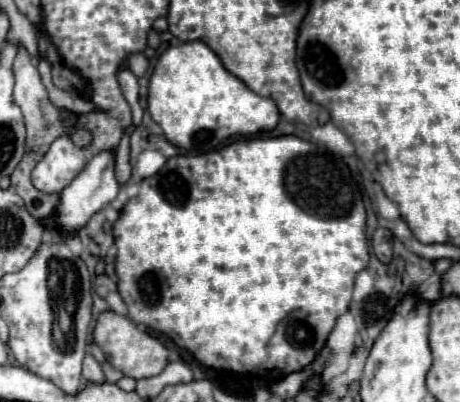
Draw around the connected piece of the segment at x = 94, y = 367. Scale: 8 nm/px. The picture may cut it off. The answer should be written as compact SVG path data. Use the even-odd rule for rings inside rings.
M86 354L86 356L84 356L82 376L84 376L88 382L96 382L96 384L102 384L102 382L106 380L102 366L92 358L92 354Z

